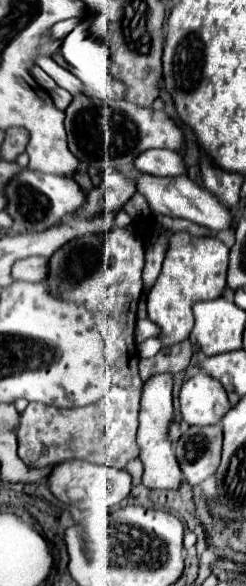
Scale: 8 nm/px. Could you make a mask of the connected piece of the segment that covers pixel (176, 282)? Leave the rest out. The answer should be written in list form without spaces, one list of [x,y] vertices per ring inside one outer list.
[[[184,232],[170,236],[170,250],[164,258],[162,272],[156,286],[148,292],[148,318],[160,328],[158,340],[164,346],[174,346],[186,340],[194,326],[192,306],[202,300],[214,300],[222,296],[226,288],[228,270],[228,248],[218,238],[196,238]]]

